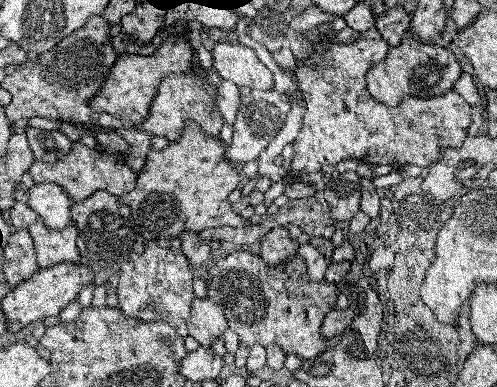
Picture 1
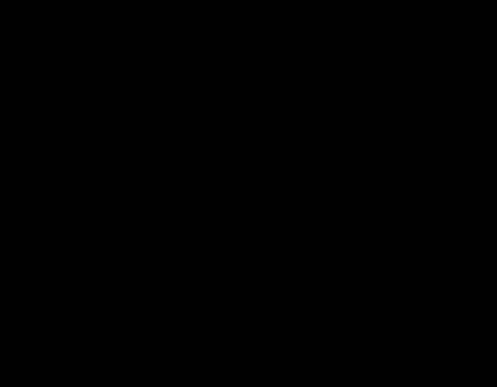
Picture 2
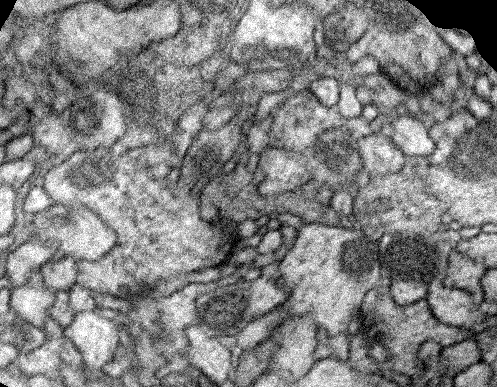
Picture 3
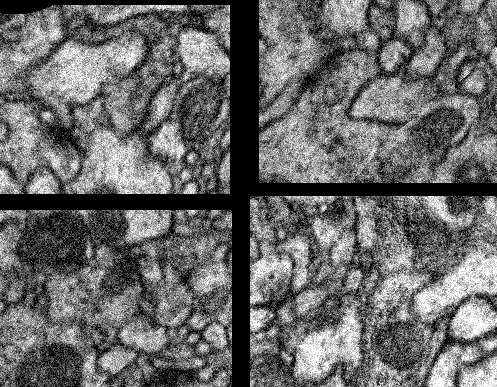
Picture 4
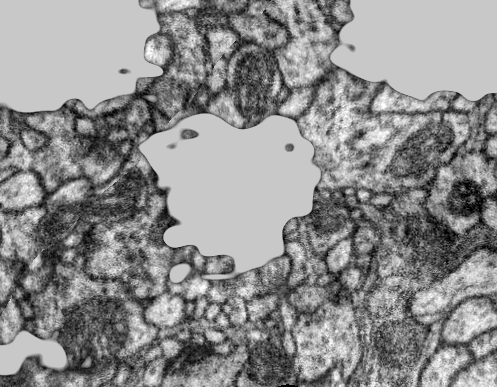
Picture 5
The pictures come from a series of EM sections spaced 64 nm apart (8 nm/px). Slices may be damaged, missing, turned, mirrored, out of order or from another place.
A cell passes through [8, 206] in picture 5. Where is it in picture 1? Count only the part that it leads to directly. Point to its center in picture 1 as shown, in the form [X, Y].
[52, 203]

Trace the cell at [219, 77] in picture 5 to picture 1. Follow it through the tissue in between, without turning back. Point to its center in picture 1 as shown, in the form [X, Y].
[229, 100]

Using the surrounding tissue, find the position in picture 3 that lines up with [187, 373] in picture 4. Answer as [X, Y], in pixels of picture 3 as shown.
[387, 74]

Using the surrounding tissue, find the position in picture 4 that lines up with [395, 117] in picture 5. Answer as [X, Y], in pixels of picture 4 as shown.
[373, 124]

